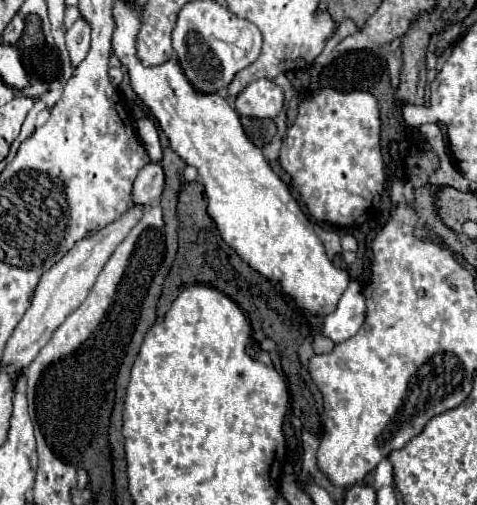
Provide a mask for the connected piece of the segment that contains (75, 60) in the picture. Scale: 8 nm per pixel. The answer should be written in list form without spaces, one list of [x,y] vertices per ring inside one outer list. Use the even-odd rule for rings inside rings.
[[[78,17],[76,23],[66,33],[66,47],[72,59],[72,65],[76,67],[80,63],[80,55],[86,55],[90,49],[90,25],[86,19]]]

